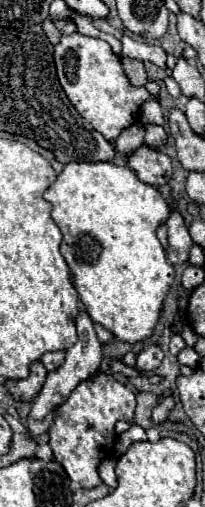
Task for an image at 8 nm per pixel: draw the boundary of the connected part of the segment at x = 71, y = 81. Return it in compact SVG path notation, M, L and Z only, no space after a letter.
M72 33L72 35L62 35L60 43L58 43L58 51L54 51L54 55L58 53L58 81L64 89L64 93L68 95L70 103L76 107L76 111L98 131L102 133L108 141L114 141L122 129L130 127L136 119L138 119L138 111L140 105L148 99L152 99L152 95L142 87L136 91L136 87L130 85L128 77L122 71L120 59L112 53L110 45L102 39L94 39L94 37L86 37L82 33Z

